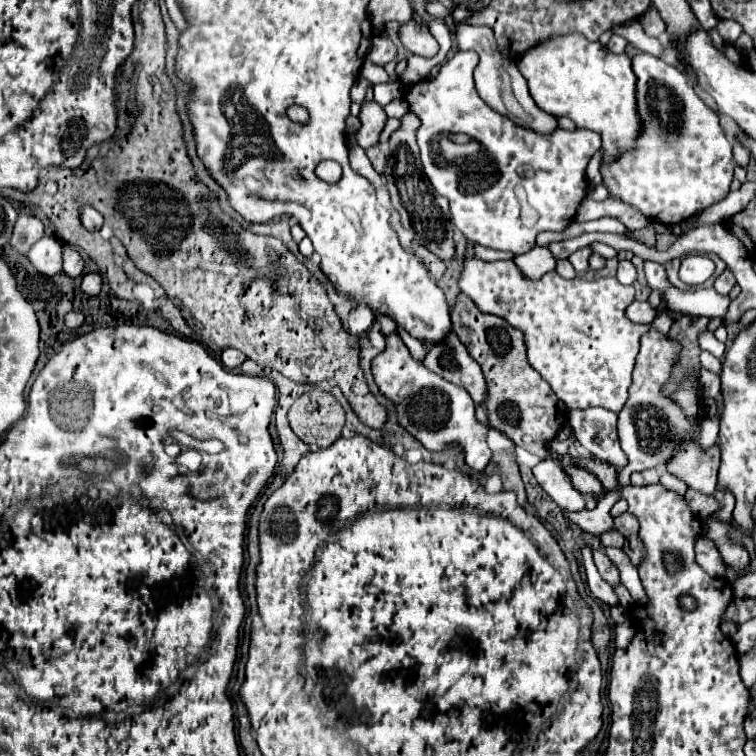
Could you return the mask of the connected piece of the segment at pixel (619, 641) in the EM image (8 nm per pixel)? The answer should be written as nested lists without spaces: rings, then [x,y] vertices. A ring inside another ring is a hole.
[[[625,620],[623,624],[617,624],[613,628],[613,634],[615,634],[615,644],[619,648],[627,648],[627,644],[631,642],[633,634],[635,634],[635,628],[633,628],[633,622],[631,620]]]

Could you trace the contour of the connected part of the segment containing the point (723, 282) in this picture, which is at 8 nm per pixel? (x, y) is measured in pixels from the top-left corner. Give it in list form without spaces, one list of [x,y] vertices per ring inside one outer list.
[[[725,270],[713,284],[713,288],[719,292],[719,294],[729,294],[729,290],[735,286],[735,276],[731,270]]]

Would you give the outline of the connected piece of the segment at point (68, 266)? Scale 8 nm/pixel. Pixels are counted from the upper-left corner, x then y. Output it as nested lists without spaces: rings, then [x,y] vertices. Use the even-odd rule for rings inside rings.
[[[65,248],[63,252],[63,272],[71,278],[81,276],[83,272],[83,258],[75,248]]]

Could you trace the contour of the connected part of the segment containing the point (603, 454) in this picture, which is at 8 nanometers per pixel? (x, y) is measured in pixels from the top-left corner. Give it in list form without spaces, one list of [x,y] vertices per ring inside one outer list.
[[[603,408],[573,410],[569,424],[577,436],[577,442],[595,458],[609,462],[617,468],[627,466],[627,456],[619,448],[617,438],[617,414]]]

